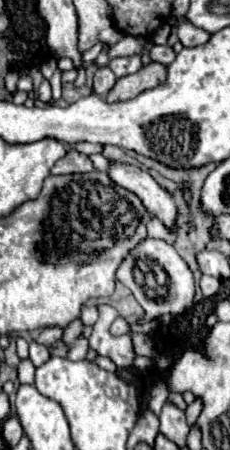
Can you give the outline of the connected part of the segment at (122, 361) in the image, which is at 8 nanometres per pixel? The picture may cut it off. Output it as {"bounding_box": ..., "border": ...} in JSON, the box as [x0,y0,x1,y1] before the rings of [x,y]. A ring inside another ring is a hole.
{"bounding_box":[88,305,134,367],"border":[[[98,305],[98,311],[100,311],[100,317],[94,323],[92,337],[88,339],[90,349],[102,357],[112,359],[118,367],[130,367],[132,359],[134,359],[130,335],[124,335],[124,337],[110,335],[110,326],[119,314],[110,305]],[[102,307],[106,307],[106,309],[102,309]]]}

